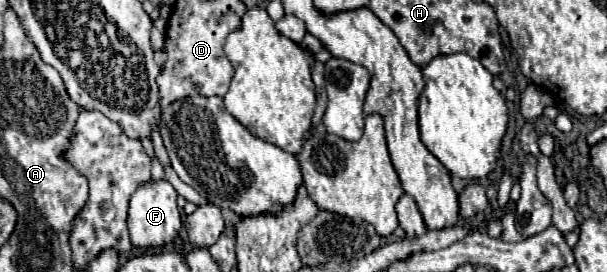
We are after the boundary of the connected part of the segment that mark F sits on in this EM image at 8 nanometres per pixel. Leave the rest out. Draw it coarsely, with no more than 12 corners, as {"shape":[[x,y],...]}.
{"shape":[[149,180],[129,206],[137,248],[161,248],[181,230],[177,190]]}

